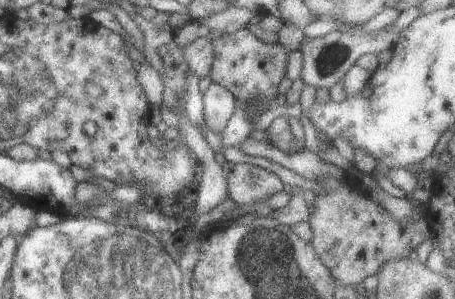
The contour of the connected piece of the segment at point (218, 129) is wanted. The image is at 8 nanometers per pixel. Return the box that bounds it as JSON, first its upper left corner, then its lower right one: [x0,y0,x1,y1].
[202,81,238,134]

